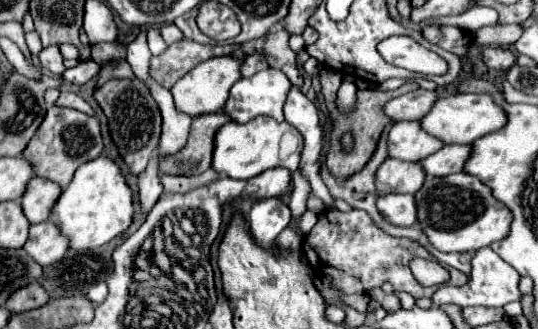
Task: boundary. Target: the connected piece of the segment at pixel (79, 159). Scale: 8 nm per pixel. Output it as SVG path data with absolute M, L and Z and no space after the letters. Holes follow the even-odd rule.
M50 107L46 119L42 121L38 133L32 137L28 147L24 149L22 157L32 163L34 173L38 177L50 179L58 183L62 189L68 187L72 181L74 171L92 159L96 159L102 153L102 135L100 135L100 121L98 117L90 117L86 113L80 113L76 109L66 109L66 107ZM48 143L50 143L50 153L48 153Z

